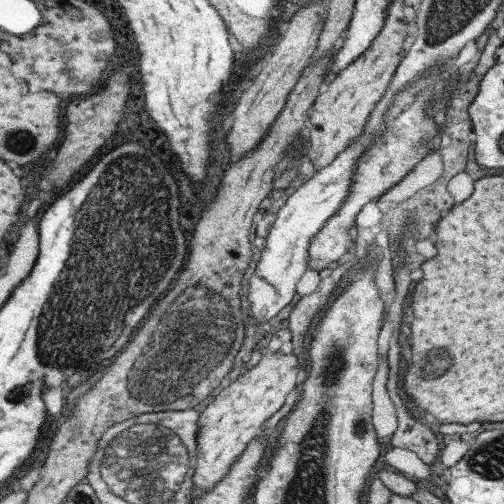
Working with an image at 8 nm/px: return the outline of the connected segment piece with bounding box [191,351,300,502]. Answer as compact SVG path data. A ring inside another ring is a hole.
M276 351L275 353L264 355L252 371L239 376L229 386L222 389L214 400L206 406L206 409L199 413L197 422L199 426L197 432L197 463L195 464L193 476L191 502L207 490L212 490L213 486L229 473L229 466L236 459L239 459L242 452L246 450L247 444L259 434L264 422L284 406L288 394L299 384L299 370L300 362L298 362L298 358L293 352L283 354L282 351Z

